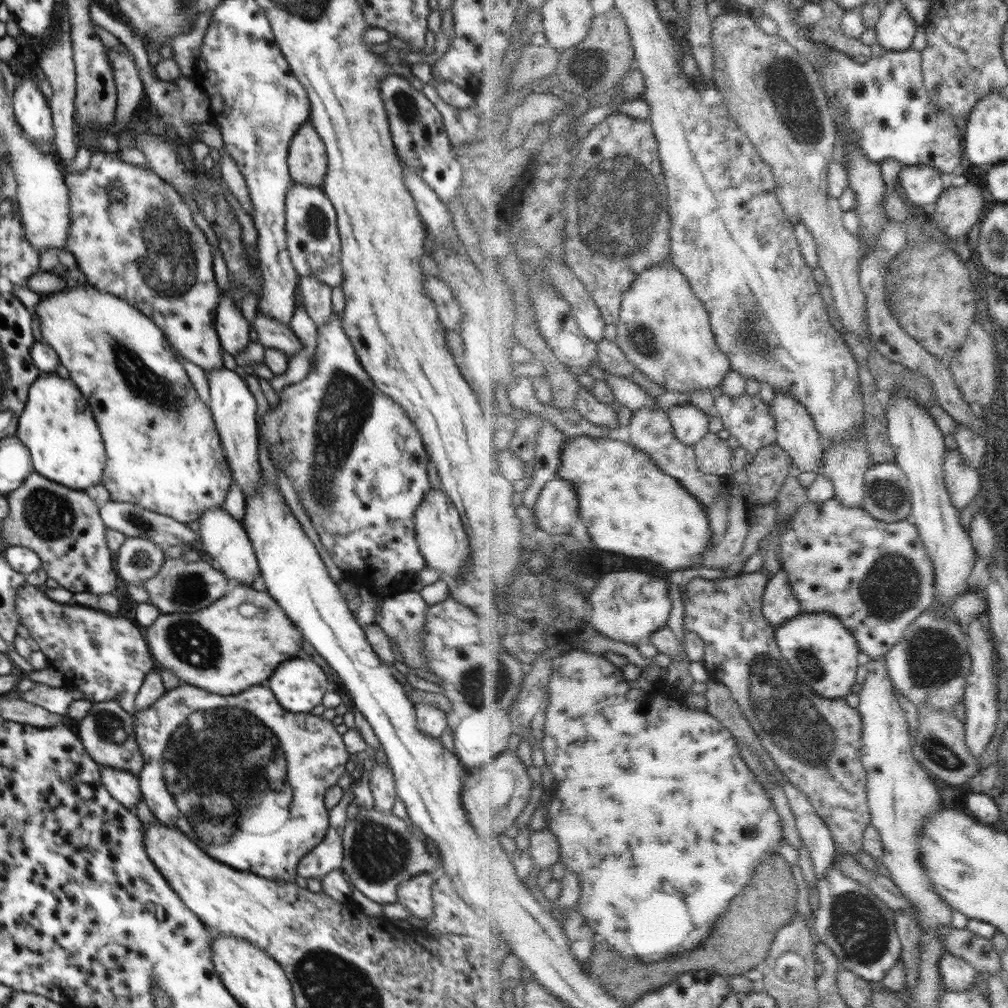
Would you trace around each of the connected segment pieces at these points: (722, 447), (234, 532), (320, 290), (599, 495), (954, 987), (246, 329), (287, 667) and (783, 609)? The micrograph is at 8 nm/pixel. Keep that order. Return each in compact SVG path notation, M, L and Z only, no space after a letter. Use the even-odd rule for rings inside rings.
M710 432L694 448L697 450L701 467L709 475L734 476L734 473L731 472L734 450L730 448L728 442L720 438L720 434Z
M223 505L214 507L214 509L206 509L197 521L200 522L201 550L205 553L206 558L216 564L220 571L228 577L228 580L234 578L234 580L238 580L237 584L252 586L261 573L256 554L244 531L243 524L234 519Z
M312 276L299 277L305 310L317 329L326 325L332 315L332 288Z
M587 434L572 438L562 459L564 465L560 477L574 482L578 487L581 526L598 548L620 552L619 555L627 557L652 560L672 572L711 561L715 547L707 506L682 481L664 472L648 452L622 440L592 438Z
M946 952L940 962L940 972L943 973L943 985L950 992L968 992L972 990L979 972L964 958Z
M230 295L221 296L216 307L216 330L222 349L235 356L250 343L250 324Z
M302 658L282 662L268 682L268 688L274 692L278 704L294 713L310 713L322 704L328 686L322 668Z
M782 569L776 576L771 577L768 583L764 599L764 614L770 620L770 624L778 629L788 620L803 613L802 603L796 596L790 575L786 569Z

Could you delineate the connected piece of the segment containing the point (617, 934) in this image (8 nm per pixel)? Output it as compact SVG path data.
M580 647L571 648L554 658L551 704L544 728L543 745L548 767L554 772L557 780L556 796L549 804L548 824L560 839L562 862L566 864L567 870L578 874L582 882L581 912L591 928L596 929L598 937L602 936L608 940L625 958L638 959L644 964L672 961L680 954L691 952L692 948L695 950L700 944L704 946L718 918L731 908L732 900L747 891L755 877L756 868L760 867L760 863L764 862L764 858L770 856L770 853L780 853L782 840L787 842L778 808L764 788L762 780L746 762L735 733L708 710L700 711L682 704L682 692L669 690L667 683L668 681L648 681L642 675L638 680L628 680L622 667L610 662L606 656Z

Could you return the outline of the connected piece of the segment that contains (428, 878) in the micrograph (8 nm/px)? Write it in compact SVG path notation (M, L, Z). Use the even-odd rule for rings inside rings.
M422 873L406 880L397 891L399 903L420 920L430 920L433 916L432 888L435 884L434 873Z

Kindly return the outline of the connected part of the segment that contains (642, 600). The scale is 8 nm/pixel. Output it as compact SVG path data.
M622 570L608 573L597 579L590 602L593 606L591 623L602 634L611 639L640 644L640 640L652 636L664 626L668 626L672 616L672 598L668 580L638 570Z

